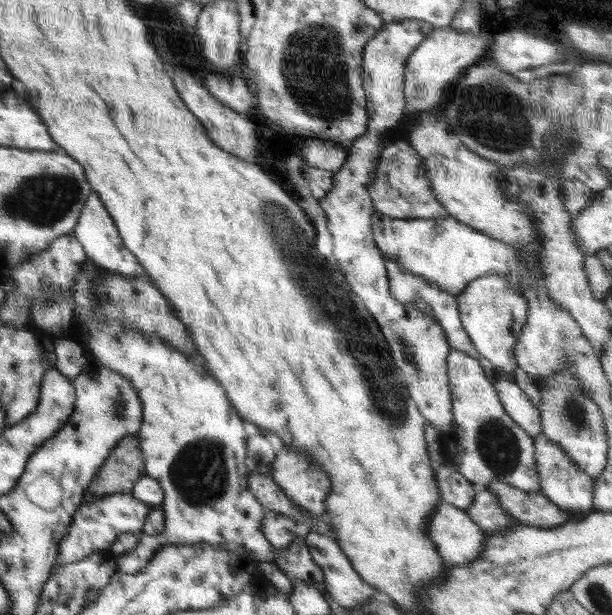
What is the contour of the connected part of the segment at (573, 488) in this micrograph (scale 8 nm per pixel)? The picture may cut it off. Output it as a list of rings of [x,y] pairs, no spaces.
[[[544,433],[536,435],[533,439],[536,449],[535,461],[540,477],[540,487],[542,487],[540,492],[560,509],[566,511],[590,510],[593,507],[594,479],[582,471],[566,455],[566,451],[558,443],[550,441]]]

